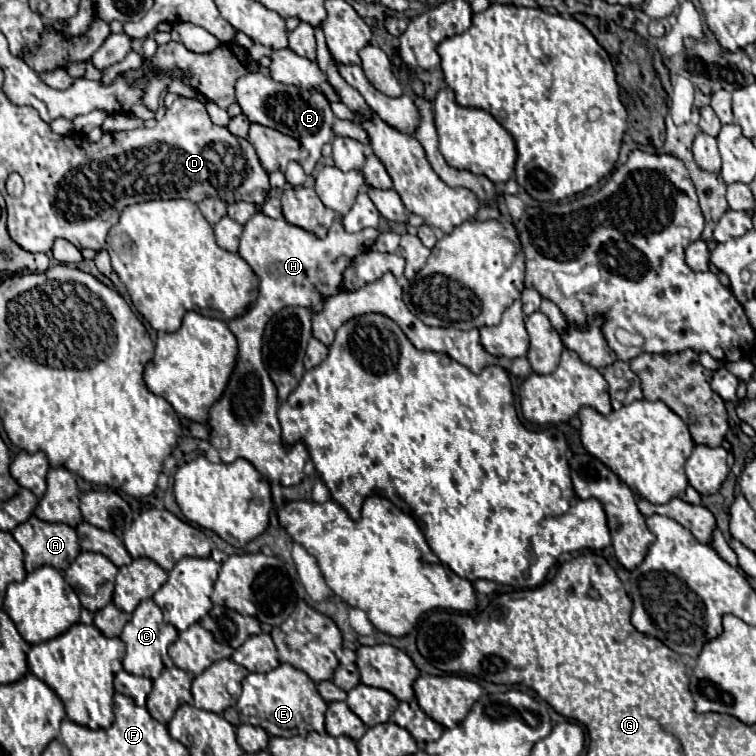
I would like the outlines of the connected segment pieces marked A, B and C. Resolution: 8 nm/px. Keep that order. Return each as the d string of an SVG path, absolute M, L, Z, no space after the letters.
M30 516L26 524L18 524L12 536L24 550L26 572L40 566L52 566L64 572L80 554L74 528L66 524L42 522L36 516Z
M248 72L236 84L236 100L250 122L274 128L286 136L296 138L310 154L308 160L302 164L304 172L312 174L316 162L322 156L320 148L326 142L332 142L332 138L334 138L334 132L332 132L334 112L332 112L330 104L326 104L326 100L322 100L322 96L302 96L302 92L298 92L298 88L278 84L260 72L256 72L256 74Z
M144 600L138 604L138 608L132 614L132 620L124 626L120 638L126 644L126 656L122 660L124 670L130 674L146 676L150 680L156 680L164 668L161 656L168 656L170 644L176 641L178 631L170 624L166 624L160 608L152 600Z

